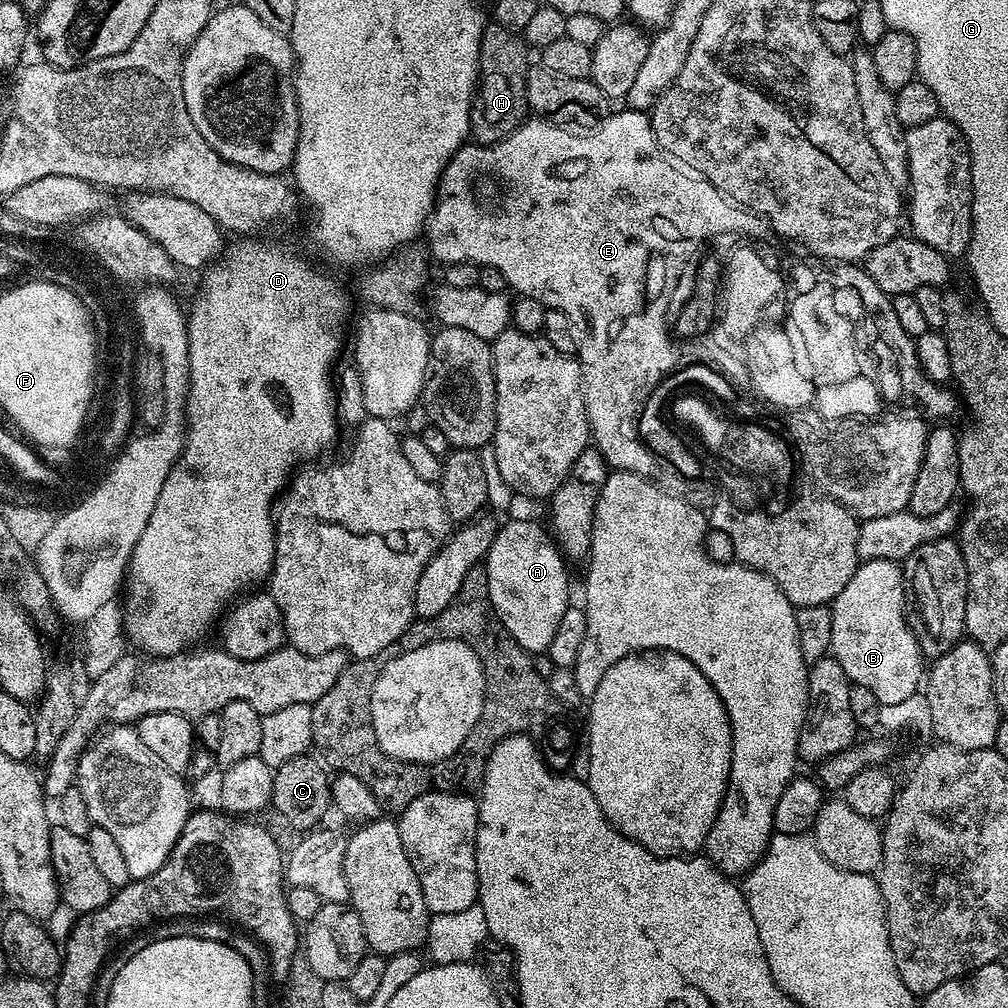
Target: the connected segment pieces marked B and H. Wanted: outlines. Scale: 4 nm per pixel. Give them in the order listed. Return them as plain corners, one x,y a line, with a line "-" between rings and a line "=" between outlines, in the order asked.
866,560
830,605
834,622
831,655
836,657
849,681
867,686
880,705
910,698
926,676
925,657
920,655
909,621
904,621
904,600
906,604
901,565
894,560
=
495,22
489,23
482,34
482,42
480,43
480,79
476,85
476,95
472,98
472,109
470,110
470,136
477,144
497,144
500,140
504,140
511,132
517,132
521,124
529,119
530,109
528,106
528,95
526,94
526,82
528,81
528,70
530,61
527,56
530,55
529,49
526,47
523,39
517,33
510,30
502,30
502,26
498,26

